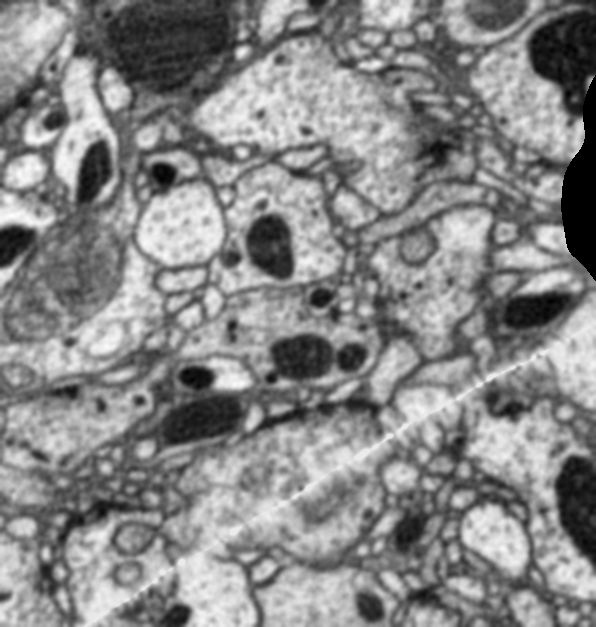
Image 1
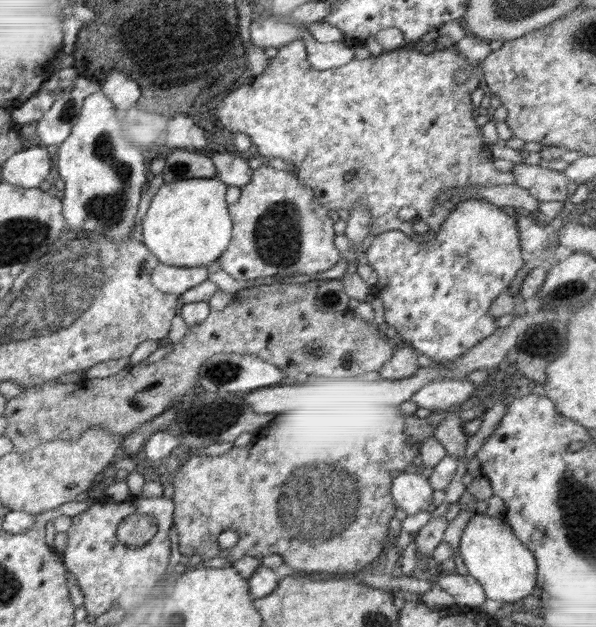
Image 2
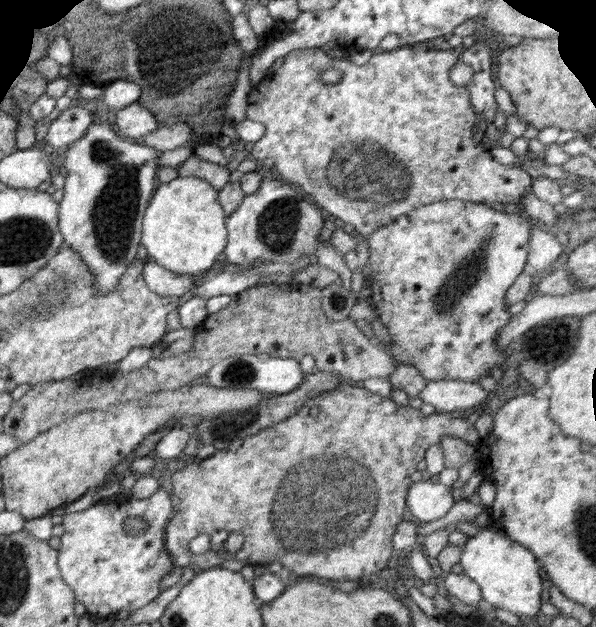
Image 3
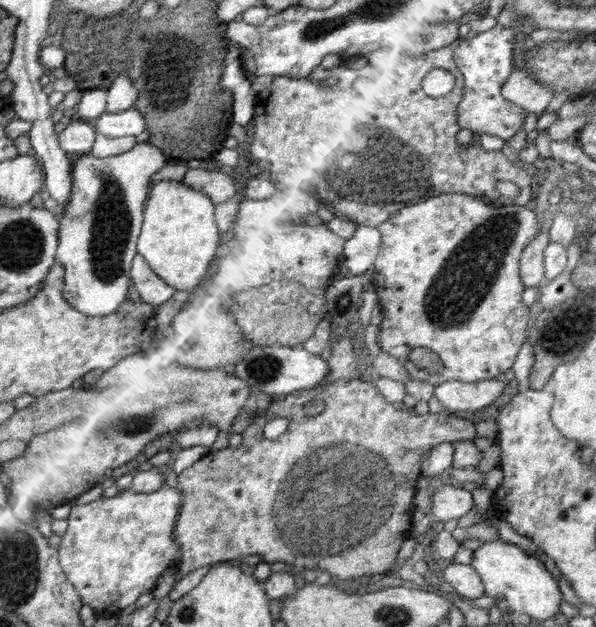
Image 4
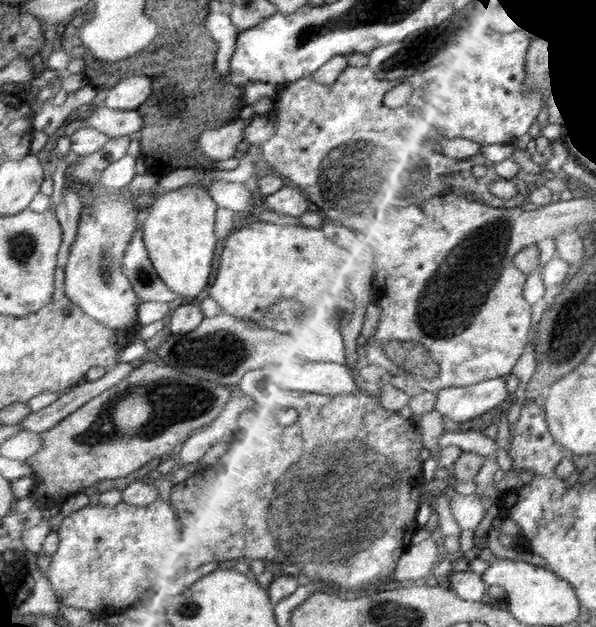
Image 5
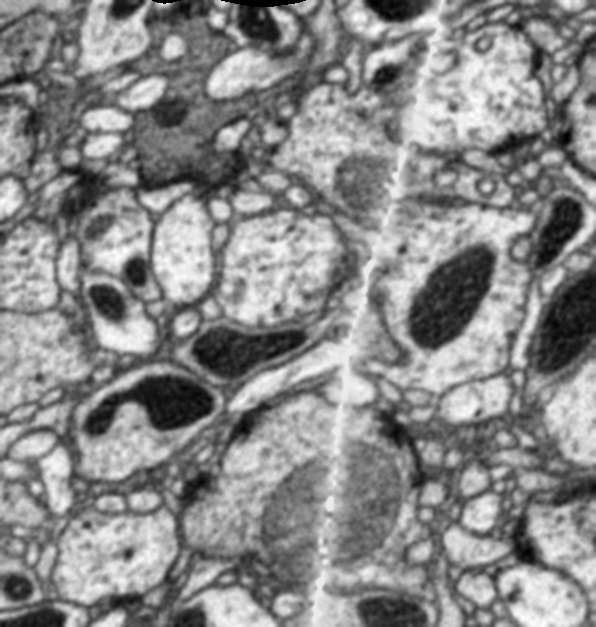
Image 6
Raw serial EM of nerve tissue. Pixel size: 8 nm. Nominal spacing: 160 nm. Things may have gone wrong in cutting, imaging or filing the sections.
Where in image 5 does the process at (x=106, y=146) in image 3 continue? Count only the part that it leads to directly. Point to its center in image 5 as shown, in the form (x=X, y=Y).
(x=94, y=280)

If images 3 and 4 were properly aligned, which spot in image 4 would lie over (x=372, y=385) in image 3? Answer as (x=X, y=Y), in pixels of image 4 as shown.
(x=377, y=379)

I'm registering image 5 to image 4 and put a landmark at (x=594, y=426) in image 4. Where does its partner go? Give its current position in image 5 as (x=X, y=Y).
(x=592, y=427)

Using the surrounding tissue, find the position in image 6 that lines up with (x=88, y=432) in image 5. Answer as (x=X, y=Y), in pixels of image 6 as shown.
(x=90, y=433)

